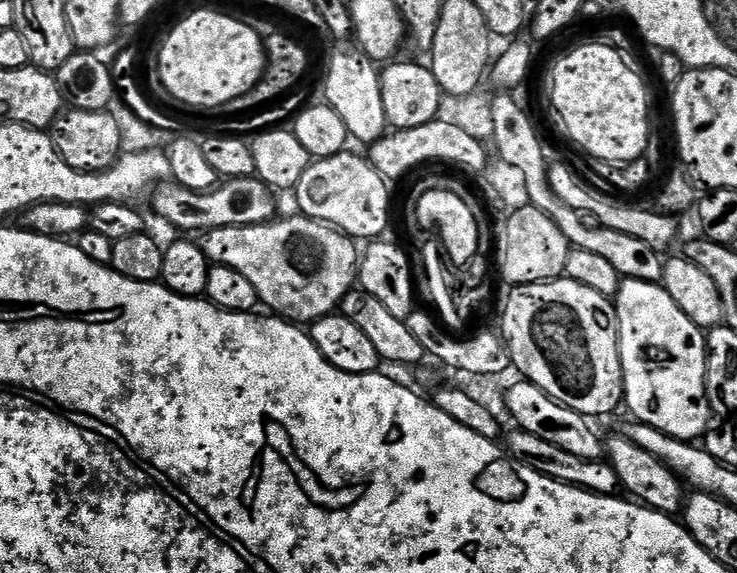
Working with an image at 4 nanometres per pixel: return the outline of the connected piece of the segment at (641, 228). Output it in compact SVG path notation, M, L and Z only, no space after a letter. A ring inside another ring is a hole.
M553 163L549 167L548 184L566 206L570 206L578 213L598 214L603 227L613 228L622 234L630 234L634 238L642 238L642 242L646 242L646 246L667 250L676 240L677 217L666 216L663 212L653 210L651 207L649 207L650 209L635 208L632 204L619 204L616 200L607 200L606 197L599 196L594 189L587 188L564 164Z

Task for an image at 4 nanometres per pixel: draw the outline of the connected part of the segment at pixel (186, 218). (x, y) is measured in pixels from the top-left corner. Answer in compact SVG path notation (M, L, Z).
M247 176L237 180L224 180L211 192L186 190L181 184L165 182L151 193L152 208L168 224L176 228L185 228L192 234L195 228L207 230L222 226L239 224L267 224L277 215L273 189L261 182L256 176Z

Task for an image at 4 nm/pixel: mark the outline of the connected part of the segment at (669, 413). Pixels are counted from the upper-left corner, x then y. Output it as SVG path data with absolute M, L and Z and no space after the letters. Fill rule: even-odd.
M624 280L621 283L618 294L614 298L616 305L616 317L618 318L618 338L620 339L620 361L622 362L622 374L624 375L624 399L623 403L633 412L635 419L641 424L654 426L654 430L662 430L662 434L670 434L679 440L699 441L707 433L712 423L712 407L708 401L708 346L706 336L702 329L670 298L670 294L660 284L651 284L641 280Z

